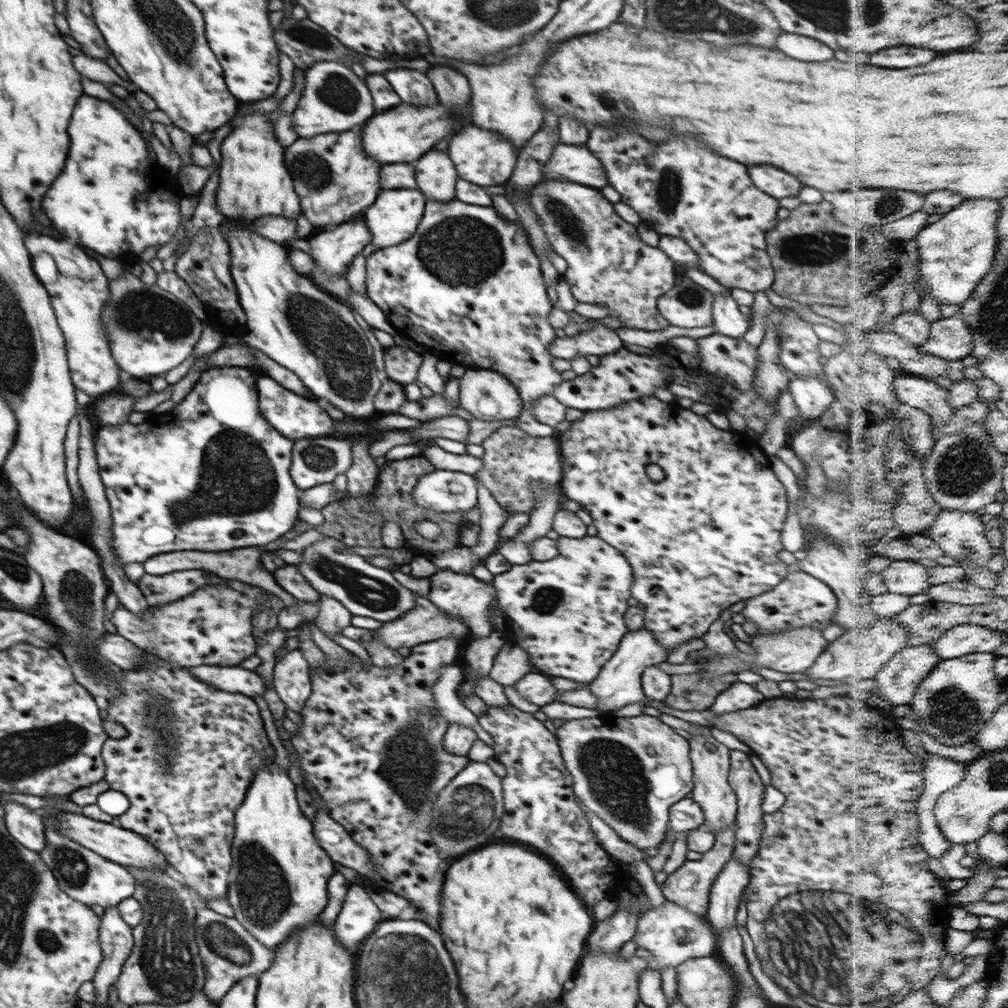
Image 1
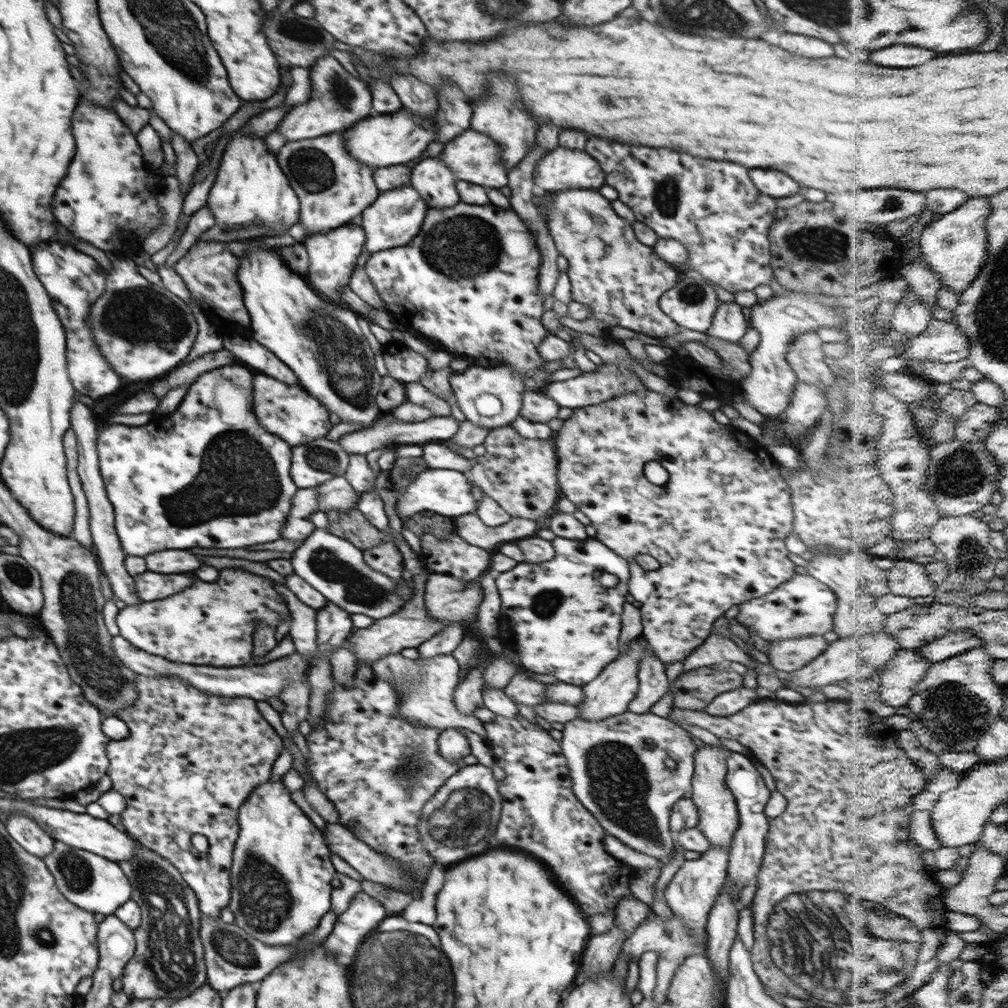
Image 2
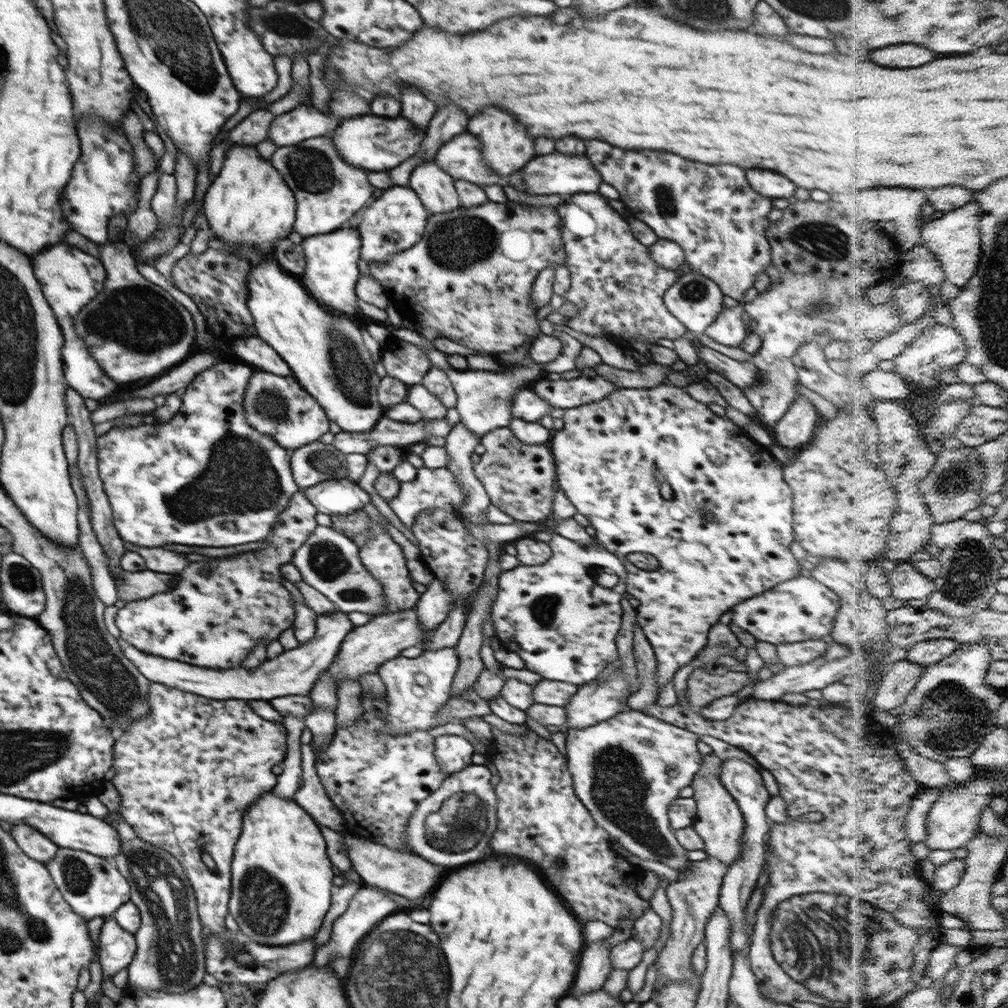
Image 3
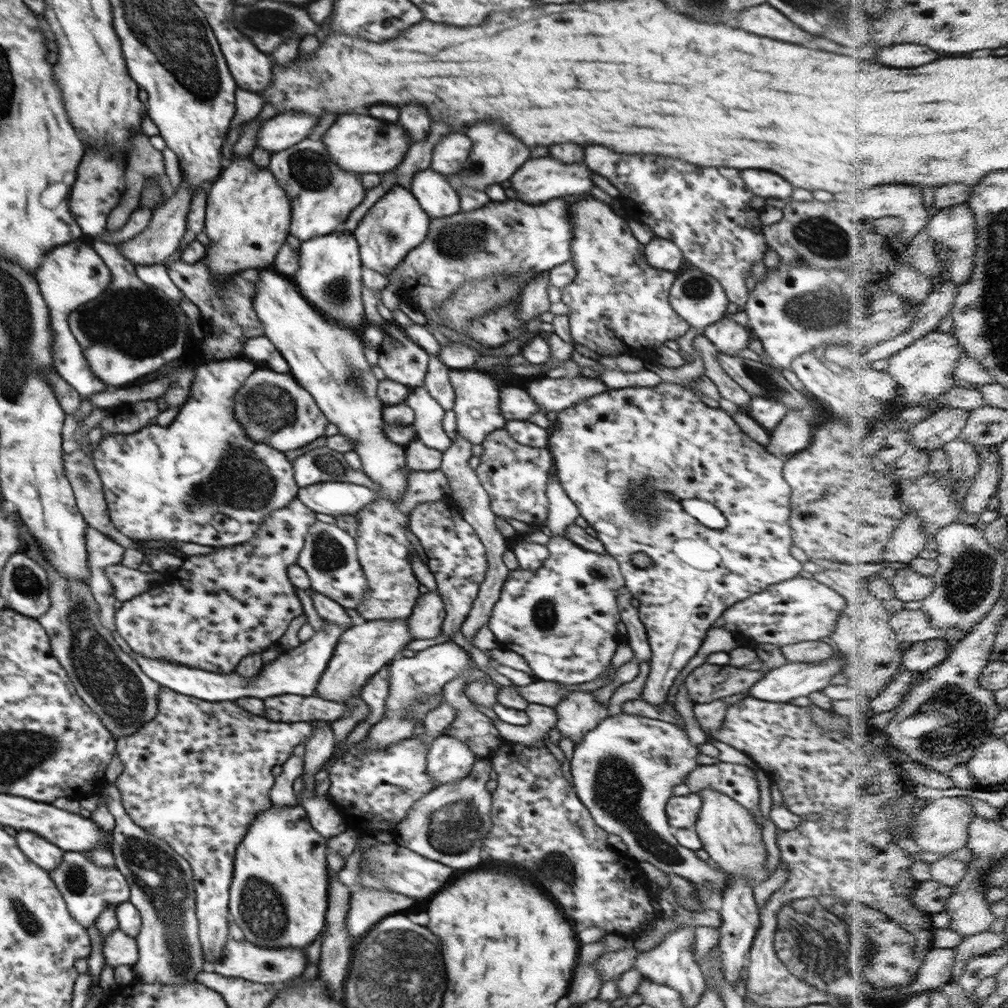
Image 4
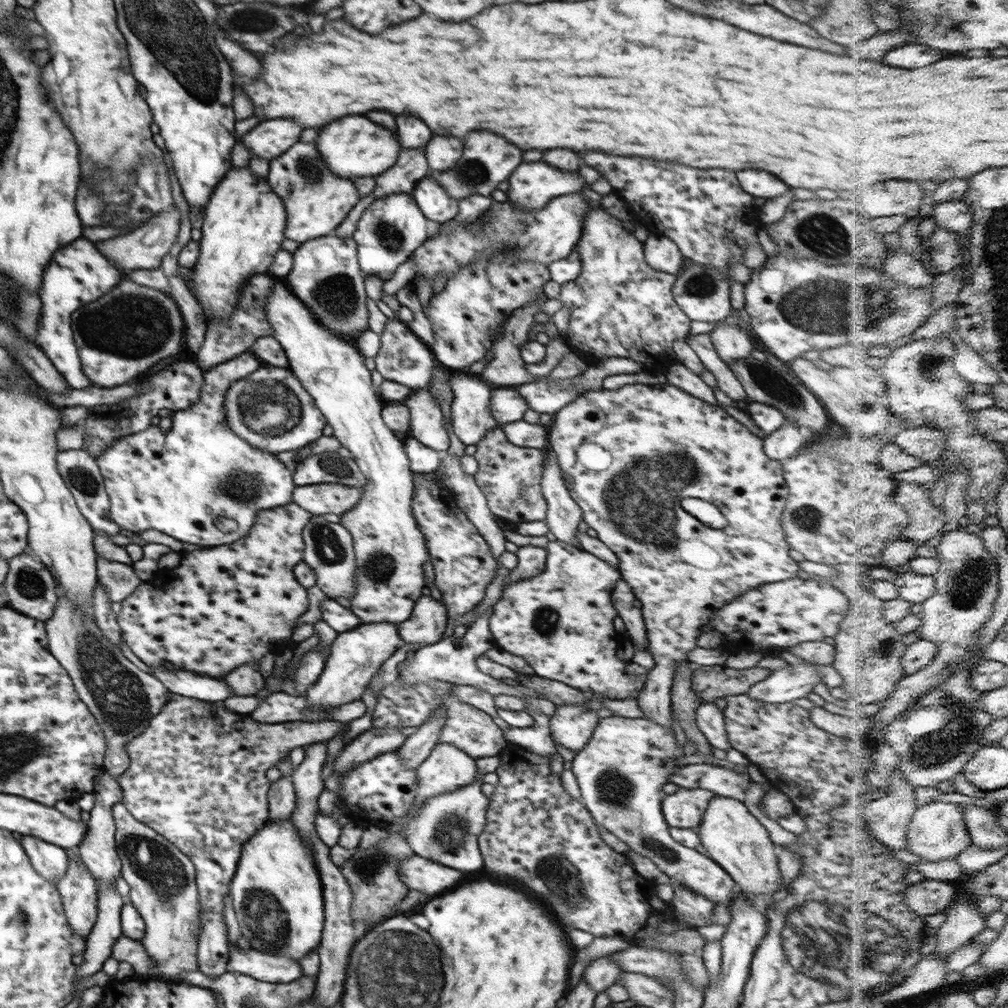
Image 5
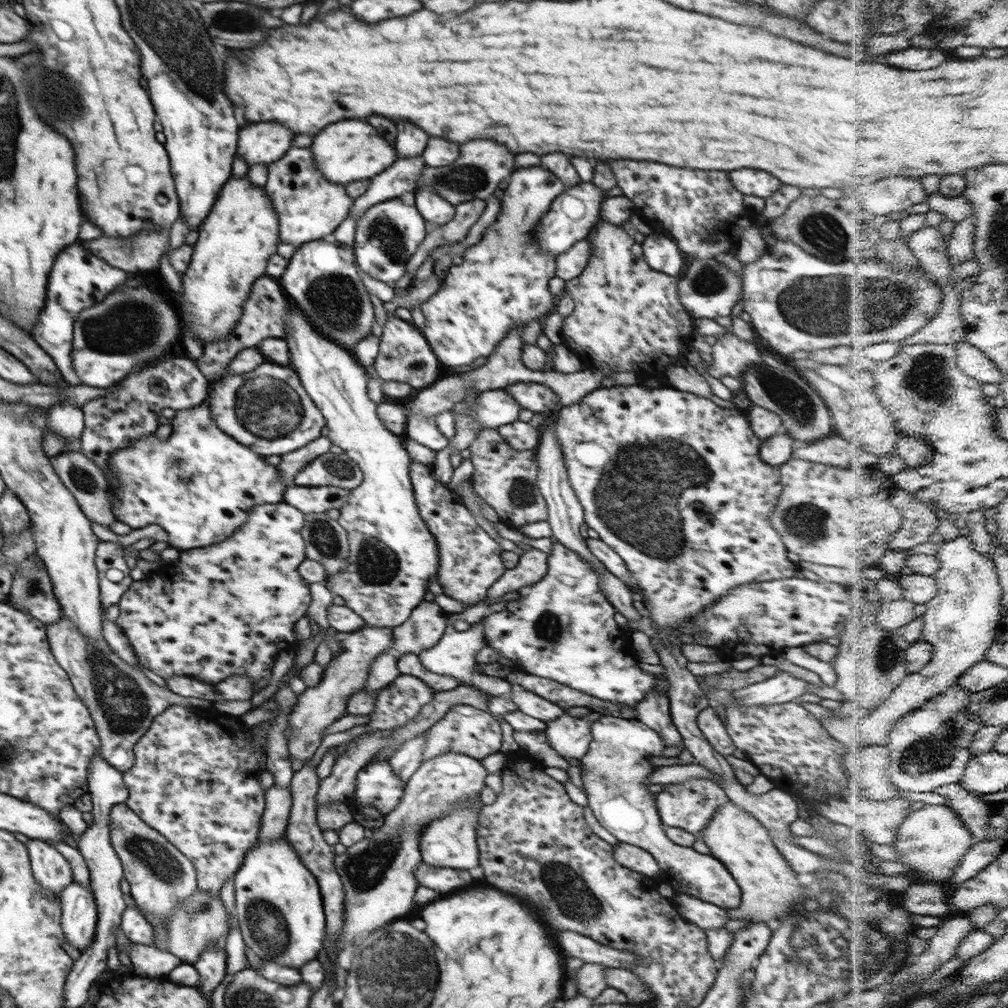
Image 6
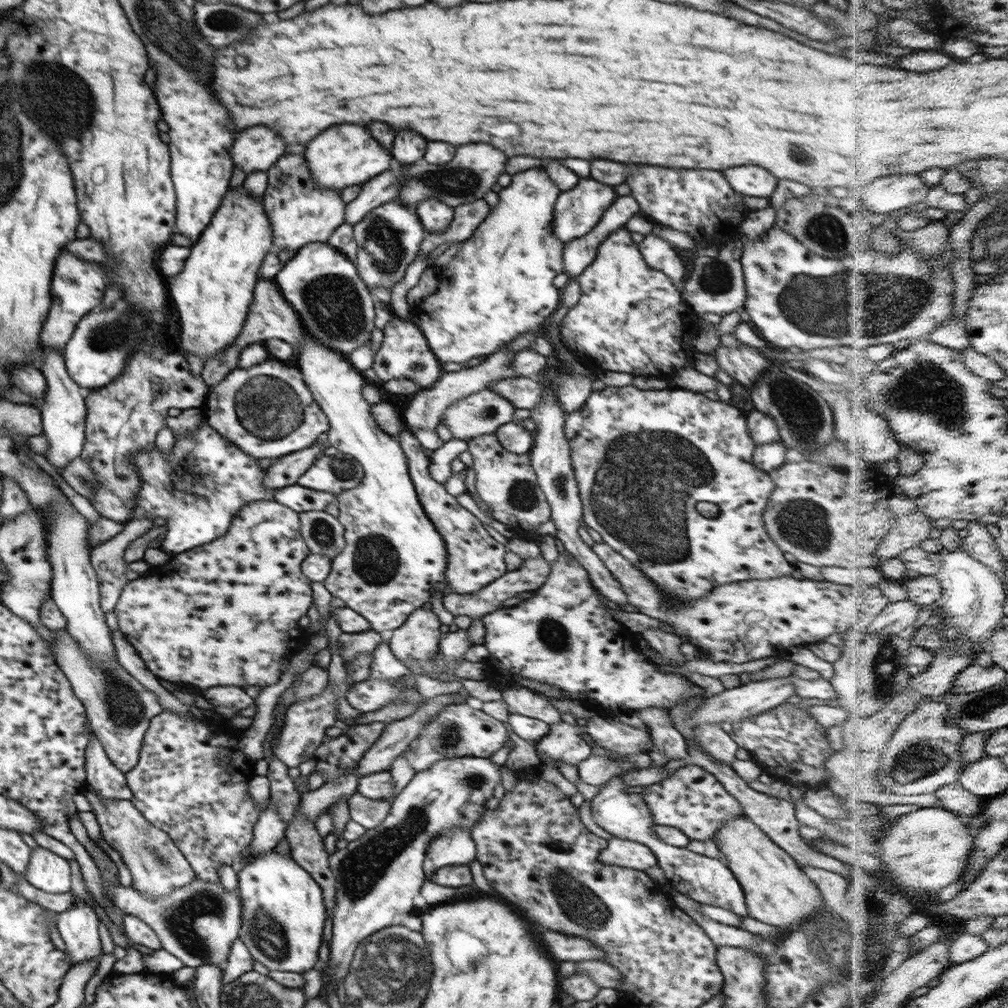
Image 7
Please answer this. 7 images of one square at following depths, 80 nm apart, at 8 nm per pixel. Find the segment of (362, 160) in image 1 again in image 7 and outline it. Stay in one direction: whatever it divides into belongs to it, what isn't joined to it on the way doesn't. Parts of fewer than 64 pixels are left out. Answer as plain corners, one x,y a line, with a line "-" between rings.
302,153
282,155
267,170
268,184
262,196
263,207
270,219
272,252
288,250
295,255
303,246
314,242
326,243
330,235
345,223
345,206
340,190
320,186
311,177

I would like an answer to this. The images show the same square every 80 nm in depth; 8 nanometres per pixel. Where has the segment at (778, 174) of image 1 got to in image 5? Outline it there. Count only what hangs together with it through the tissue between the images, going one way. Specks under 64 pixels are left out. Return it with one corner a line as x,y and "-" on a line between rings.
740,170
736,172
736,176
738,176
742,190
754,197
771,199
788,190
788,186
782,180
762,170

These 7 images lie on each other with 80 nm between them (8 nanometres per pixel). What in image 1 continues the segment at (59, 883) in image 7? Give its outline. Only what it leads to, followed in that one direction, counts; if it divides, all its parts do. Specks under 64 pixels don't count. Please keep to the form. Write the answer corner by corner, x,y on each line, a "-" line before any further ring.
4,802
4,809
5,825
10,836
24,848
36,853
42,852
46,848
46,835
41,811
16,802

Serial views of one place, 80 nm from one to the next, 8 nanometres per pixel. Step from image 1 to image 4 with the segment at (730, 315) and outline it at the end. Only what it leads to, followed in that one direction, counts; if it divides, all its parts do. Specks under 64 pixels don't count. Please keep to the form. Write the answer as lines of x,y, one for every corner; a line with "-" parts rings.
723,316
718,322
707,326
703,335
718,347
720,353
734,356
740,350
747,348
752,332
748,327
736,323
734,320

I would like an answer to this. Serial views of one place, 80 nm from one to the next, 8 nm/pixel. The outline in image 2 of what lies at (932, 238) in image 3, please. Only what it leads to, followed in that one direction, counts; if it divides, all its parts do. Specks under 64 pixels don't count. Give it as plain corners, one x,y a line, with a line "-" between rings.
972,198
953,213
931,222
923,231
921,250
930,266
942,275
942,286
964,294
977,282
989,258
989,220
993,210
991,198

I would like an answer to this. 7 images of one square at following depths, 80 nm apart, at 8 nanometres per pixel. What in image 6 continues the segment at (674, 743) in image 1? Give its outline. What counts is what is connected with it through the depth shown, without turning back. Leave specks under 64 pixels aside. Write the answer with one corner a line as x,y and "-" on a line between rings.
602,715
598,720
591,722
591,735
589,749
580,759
580,768
583,770
581,779
586,789
584,792
587,794
588,806
596,820
619,841
647,850
658,862
662,879
671,883
675,894
687,894
723,909
738,908
741,903
741,888
726,866
722,865
716,857
698,853
692,847
678,846
666,836
665,826
655,805
655,794
646,789
651,784
649,782
651,770
658,768
652,767
650,759
666,758
662,755
662,750
666,747
665,742
658,736
657,731
636,718
625,719

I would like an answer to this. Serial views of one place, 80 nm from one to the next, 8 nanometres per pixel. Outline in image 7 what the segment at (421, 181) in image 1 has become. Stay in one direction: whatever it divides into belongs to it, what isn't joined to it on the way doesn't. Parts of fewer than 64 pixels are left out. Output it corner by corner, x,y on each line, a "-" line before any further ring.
437,198
422,200
414,208
422,226
429,233
442,233
453,221
455,207
440,202

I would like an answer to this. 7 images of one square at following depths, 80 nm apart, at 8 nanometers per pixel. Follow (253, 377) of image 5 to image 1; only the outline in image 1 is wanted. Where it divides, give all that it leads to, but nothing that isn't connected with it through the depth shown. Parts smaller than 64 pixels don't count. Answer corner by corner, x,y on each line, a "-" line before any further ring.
266,374
255,380
255,383
262,416
282,436
297,441
304,438
329,436
333,432
333,420
326,412
323,402
288,390

